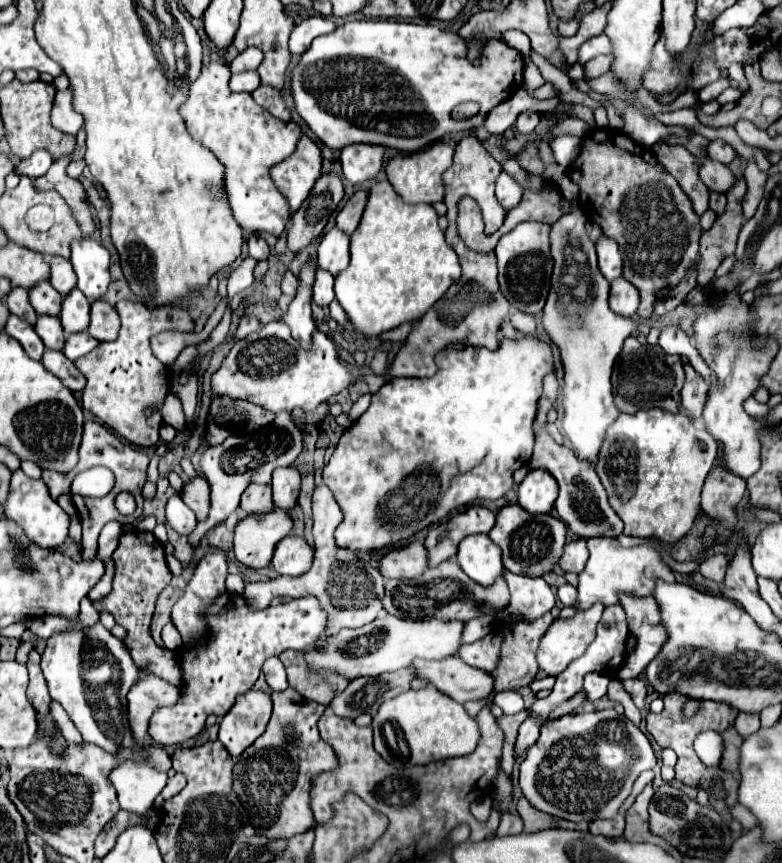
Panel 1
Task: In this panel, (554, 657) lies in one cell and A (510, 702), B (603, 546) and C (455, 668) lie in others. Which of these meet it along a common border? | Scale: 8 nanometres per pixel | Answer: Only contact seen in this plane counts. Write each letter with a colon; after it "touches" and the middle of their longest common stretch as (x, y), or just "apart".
A: apart
B: touches (591, 606)
C: apart

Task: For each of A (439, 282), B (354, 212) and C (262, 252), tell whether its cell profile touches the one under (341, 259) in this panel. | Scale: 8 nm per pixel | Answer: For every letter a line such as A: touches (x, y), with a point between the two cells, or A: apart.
A: touches (350, 256)
B: touches (343, 230)
C: apart

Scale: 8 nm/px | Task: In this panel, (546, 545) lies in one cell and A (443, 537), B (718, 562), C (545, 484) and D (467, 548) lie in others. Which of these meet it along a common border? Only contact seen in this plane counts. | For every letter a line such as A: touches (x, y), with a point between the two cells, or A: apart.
A: touches (494, 523)
B: apart
C: touches (529, 511)
D: touches (499, 549)

